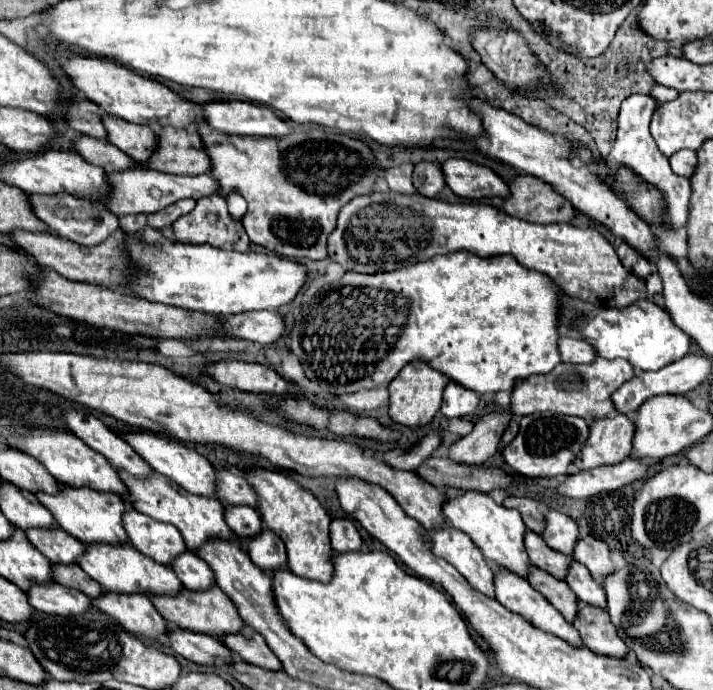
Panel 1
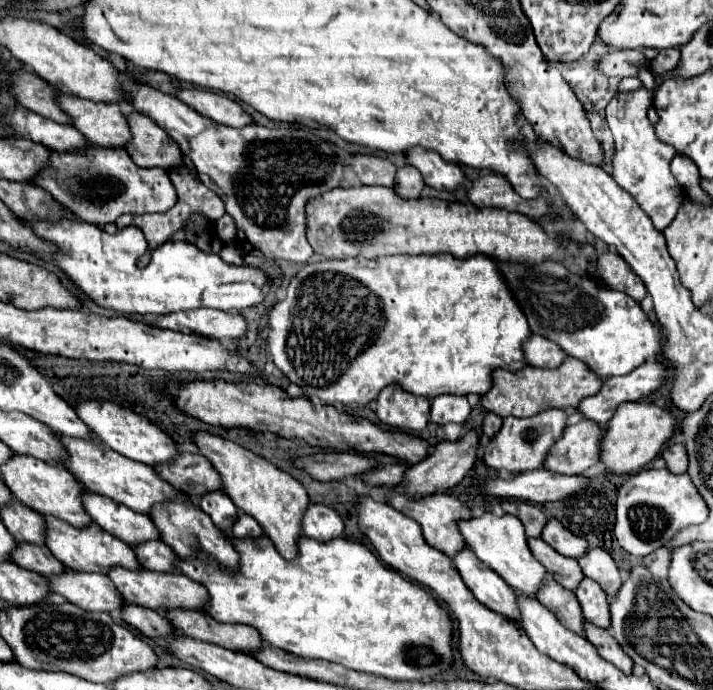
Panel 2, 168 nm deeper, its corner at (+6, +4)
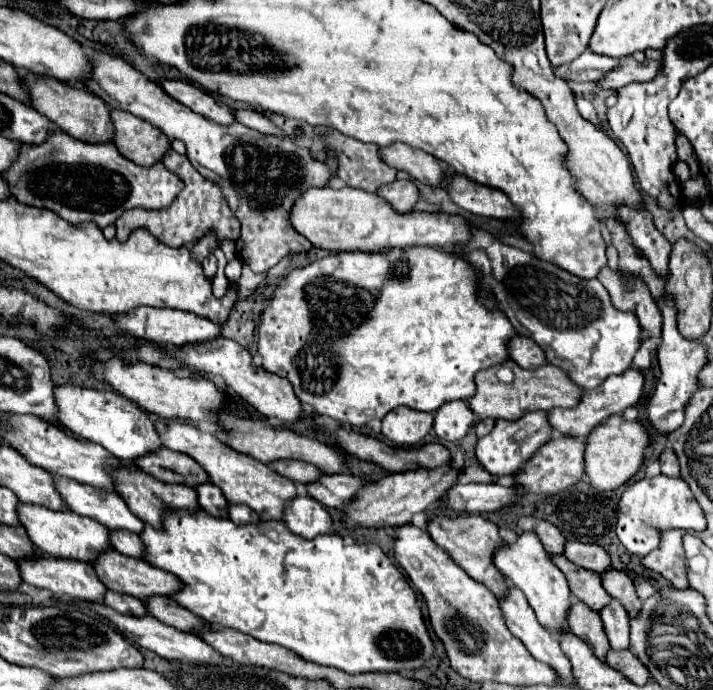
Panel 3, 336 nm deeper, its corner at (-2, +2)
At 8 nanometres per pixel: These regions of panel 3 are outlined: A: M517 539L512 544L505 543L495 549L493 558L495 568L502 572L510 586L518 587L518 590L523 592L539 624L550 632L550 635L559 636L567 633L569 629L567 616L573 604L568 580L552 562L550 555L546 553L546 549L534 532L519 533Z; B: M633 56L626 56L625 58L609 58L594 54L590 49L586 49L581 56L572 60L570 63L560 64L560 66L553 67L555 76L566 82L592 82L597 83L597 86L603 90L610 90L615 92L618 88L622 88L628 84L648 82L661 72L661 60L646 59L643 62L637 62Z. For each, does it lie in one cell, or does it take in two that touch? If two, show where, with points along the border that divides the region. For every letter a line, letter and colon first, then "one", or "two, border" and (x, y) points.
A: one
B: two, border (619, 59), (615, 67), (595, 81)

